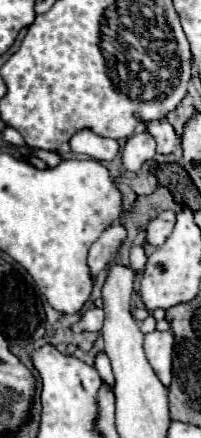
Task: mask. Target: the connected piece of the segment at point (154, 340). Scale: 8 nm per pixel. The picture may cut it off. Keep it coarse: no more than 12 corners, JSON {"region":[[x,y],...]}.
{"region":[[149,332],[145,354],[159,380],[169,386],[173,334]]}

